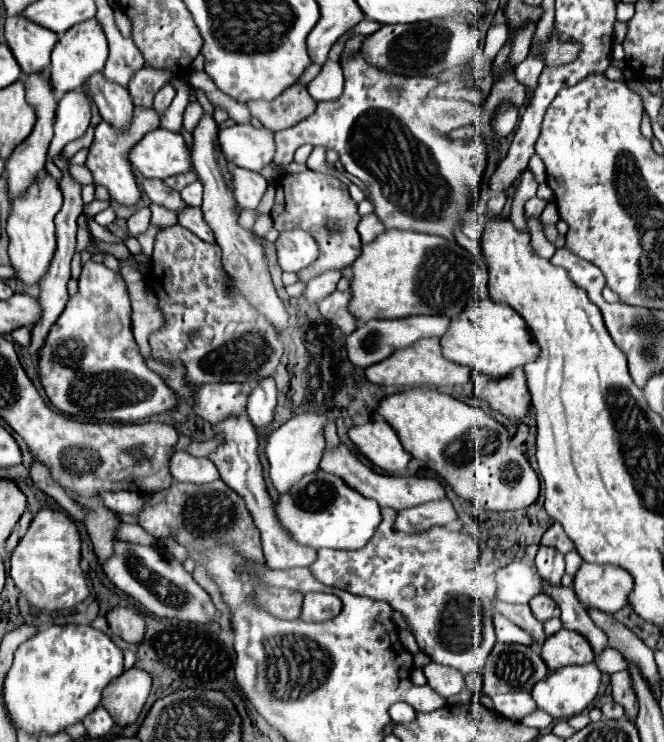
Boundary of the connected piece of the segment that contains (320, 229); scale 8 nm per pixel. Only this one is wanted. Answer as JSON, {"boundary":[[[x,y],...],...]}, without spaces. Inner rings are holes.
{"boundary":[[[304,170],[298,174],[282,174],[276,184],[276,202],[270,210],[270,216],[274,218],[274,228],[278,232],[284,230],[306,230],[314,236],[320,256],[314,264],[310,264],[306,270],[300,270],[300,280],[308,282],[314,276],[332,270],[332,268],[346,268],[360,256],[360,236],[358,236],[358,204],[350,198],[350,192],[346,184],[342,184],[338,178],[314,170]]]}

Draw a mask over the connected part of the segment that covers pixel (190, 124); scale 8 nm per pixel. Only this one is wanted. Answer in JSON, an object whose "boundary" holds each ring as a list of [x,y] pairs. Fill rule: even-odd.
{"boundary":[[[192,102],[192,104],[188,104],[188,108],[186,108],[186,112],[184,112],[184,130],[188,130],[190,134],[194,132],[194,128],[198,126],[198,120],[202,118],[202,106],[198,104],[198,102]]]}

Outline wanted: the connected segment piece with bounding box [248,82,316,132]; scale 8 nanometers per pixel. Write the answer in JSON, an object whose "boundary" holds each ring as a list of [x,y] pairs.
{"boundary":[[[296,82],[290,88],[286,88],[286,92],[282,92],[282,96],[278,96],[276,100],[248,102],[248,108],[252,116],[258,118],[266,128],[278,132],[310,116],[316,106],[314,106],[314,98],[306,90],[306,84]]]}

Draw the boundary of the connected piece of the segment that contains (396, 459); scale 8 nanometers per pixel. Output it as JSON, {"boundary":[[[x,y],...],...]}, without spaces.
{"boundary":[[[368,422],[348,430],[354,446],[378,468],[390,474],[404,474],[410,454],[402,448],[398,434],[384,422]]]}

